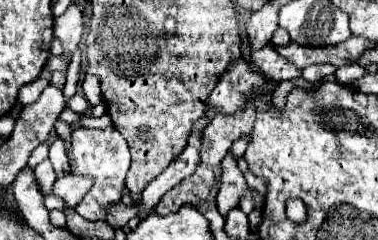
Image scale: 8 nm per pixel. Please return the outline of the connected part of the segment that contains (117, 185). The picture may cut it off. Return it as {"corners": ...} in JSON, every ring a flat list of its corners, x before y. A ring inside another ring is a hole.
{"corners":[[114,126,96,130,96,128,78,128,72,130,72,144,70,144,70,174,74,176,90,176,94,178,94,186,86,192,82,202,76,206,76,212,92,222,106,220,110,206,118,204,122,200,122,194,126,192,126,172,130,168,130,150,126,140,120,132,116,132]]}

